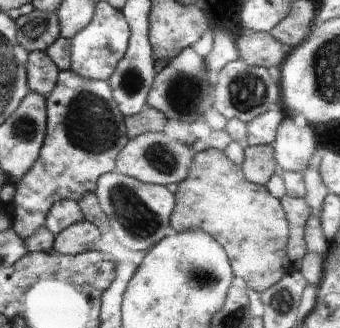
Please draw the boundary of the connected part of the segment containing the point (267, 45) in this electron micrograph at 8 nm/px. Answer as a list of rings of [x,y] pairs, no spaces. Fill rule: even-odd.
[[[243,31],[236,40],[239,59],[247,65],[260,66],[268,69],[270,66],[279,67],[286,54],[283,44],[275,40],[269,32]]]

